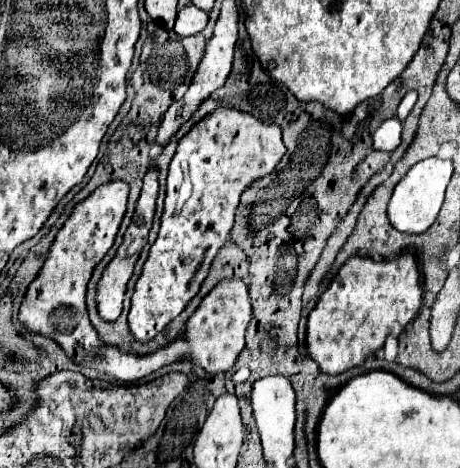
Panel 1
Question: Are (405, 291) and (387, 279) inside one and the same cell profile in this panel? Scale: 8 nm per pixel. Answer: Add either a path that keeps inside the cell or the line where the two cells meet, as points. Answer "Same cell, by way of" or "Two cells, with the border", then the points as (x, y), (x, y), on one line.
Same cell, by way of (393, 292)

